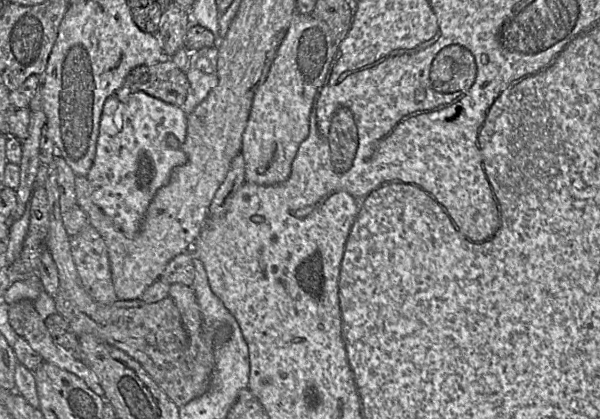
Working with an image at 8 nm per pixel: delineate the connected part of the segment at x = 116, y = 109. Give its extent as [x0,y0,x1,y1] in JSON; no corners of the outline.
[86,91,187,238]

